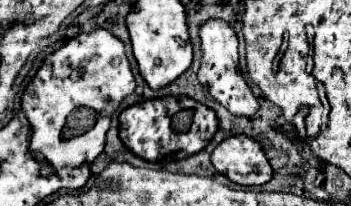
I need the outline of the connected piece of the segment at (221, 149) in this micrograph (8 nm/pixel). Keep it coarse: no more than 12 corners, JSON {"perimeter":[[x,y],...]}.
{"perimeter":[[222,140],[212,164],[240,186],[262,186],[272,168],[260,142]]}

